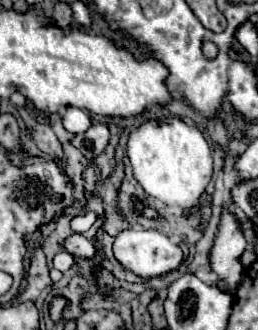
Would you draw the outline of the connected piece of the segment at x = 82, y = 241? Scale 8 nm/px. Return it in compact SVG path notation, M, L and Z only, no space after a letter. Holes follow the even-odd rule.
M75 234L73 238L69 236L67 240L65 240L65 248L66 250L81 259L93 260L93 256L95 256L95 246L89 242L89 238L85 238L83 234ZM71 240L73 240L73 244L71 244Z

